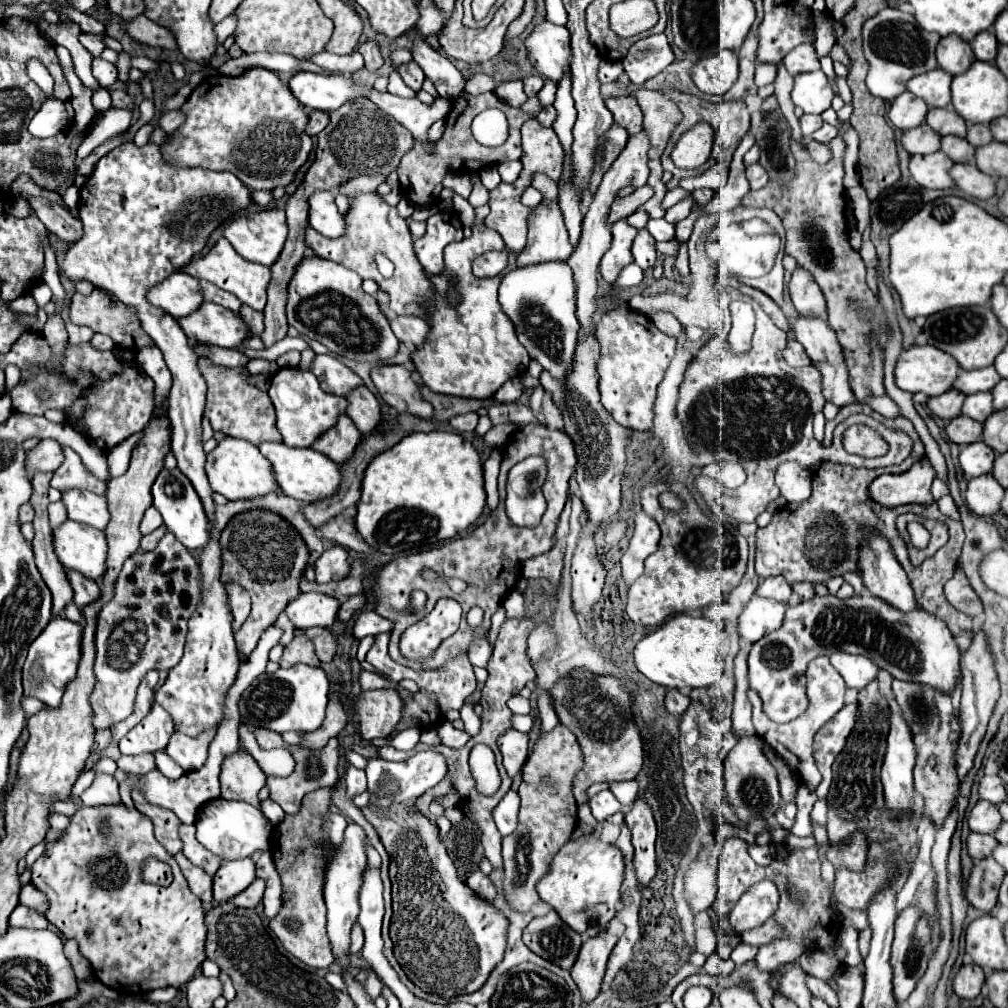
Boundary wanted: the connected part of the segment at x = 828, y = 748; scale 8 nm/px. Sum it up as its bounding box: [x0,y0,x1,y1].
[813,704,855,800]

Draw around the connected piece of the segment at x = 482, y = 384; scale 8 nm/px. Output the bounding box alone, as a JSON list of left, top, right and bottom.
[413,224,529,398]

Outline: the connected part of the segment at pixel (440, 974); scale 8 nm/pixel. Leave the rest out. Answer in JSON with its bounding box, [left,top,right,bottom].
[361,806,509,998]

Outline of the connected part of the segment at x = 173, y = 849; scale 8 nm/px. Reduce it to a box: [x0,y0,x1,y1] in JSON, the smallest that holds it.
[133,796,181,854]

